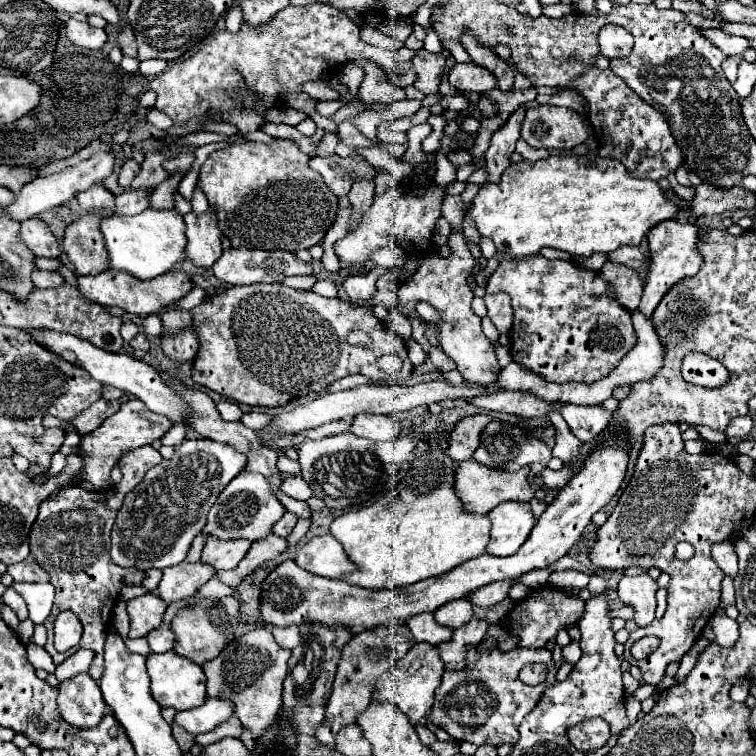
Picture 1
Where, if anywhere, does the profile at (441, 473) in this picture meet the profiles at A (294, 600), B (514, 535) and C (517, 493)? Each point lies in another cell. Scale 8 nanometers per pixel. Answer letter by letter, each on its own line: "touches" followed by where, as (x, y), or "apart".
A: touches (412, 583)
B: touches (489, 532)
C: touches (459, 500)

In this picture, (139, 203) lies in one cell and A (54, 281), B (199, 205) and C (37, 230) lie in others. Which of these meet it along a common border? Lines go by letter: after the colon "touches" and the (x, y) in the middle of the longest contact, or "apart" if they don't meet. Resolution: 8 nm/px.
A: apart
B: apart
C: apart

